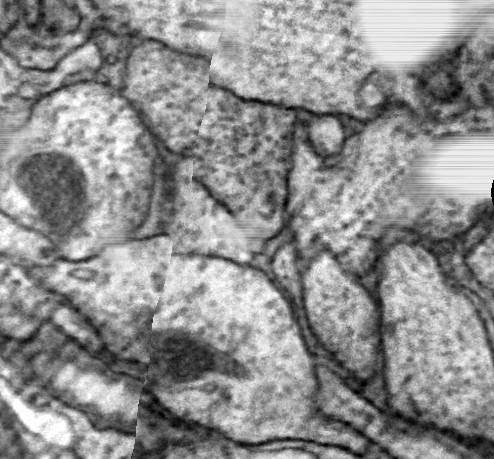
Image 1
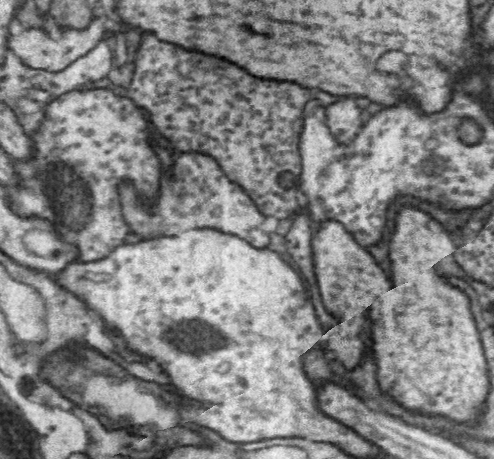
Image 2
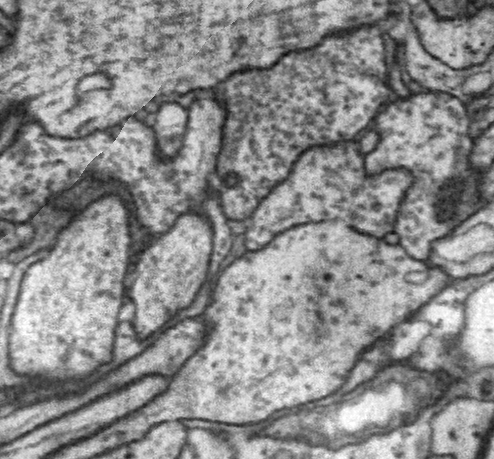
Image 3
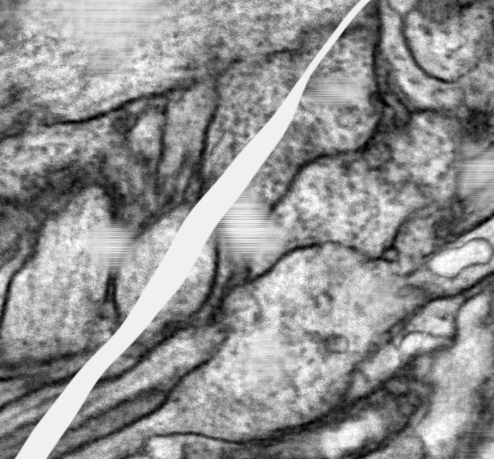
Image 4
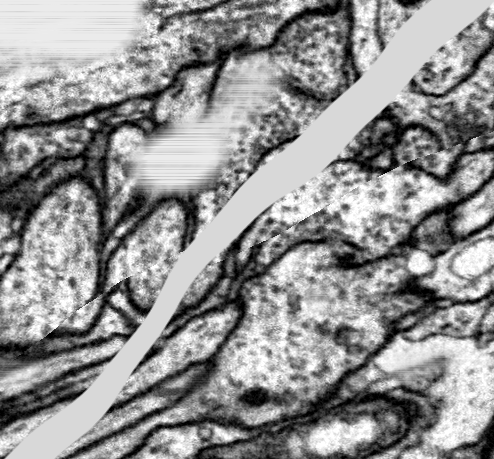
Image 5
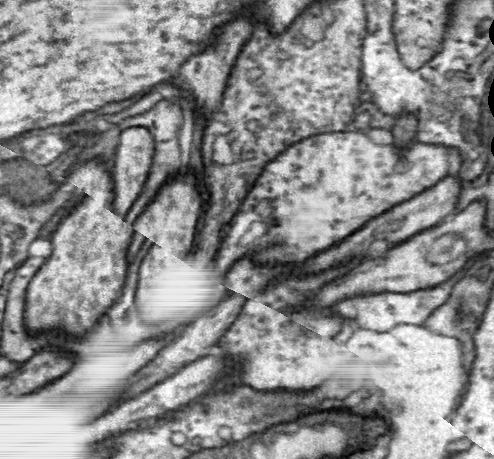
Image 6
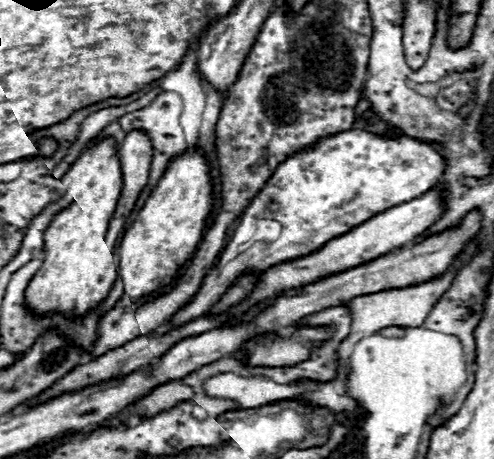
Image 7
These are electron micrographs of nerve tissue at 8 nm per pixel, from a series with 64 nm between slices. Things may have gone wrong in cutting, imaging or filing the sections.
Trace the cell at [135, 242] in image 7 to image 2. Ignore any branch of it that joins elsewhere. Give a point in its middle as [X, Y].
[352, 289]

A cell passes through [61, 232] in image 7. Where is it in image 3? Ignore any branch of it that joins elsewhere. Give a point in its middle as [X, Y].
[65, 322]

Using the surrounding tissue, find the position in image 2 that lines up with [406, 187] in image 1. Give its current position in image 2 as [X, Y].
[420, 167]

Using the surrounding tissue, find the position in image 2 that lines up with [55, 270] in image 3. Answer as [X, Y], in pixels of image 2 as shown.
[437, 289]

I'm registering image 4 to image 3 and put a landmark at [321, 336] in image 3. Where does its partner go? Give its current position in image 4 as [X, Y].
[324, 357]

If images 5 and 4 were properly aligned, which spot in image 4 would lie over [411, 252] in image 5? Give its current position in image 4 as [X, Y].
[395, 255]

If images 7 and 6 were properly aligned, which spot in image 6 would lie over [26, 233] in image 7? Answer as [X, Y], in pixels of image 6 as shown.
[31, 230]

